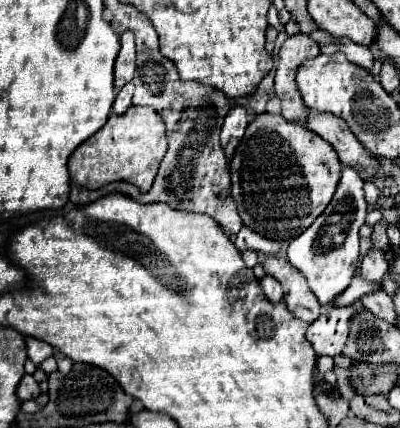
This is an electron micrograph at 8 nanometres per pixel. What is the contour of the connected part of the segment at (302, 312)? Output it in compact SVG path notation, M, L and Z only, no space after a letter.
M266 256L262 266L266 274L274 276L282 284L284 304L296 318L310 324L320 316L318 298L310 292L302 272L298 272L294 266L290 266L288 260L278 258L278 256Z

